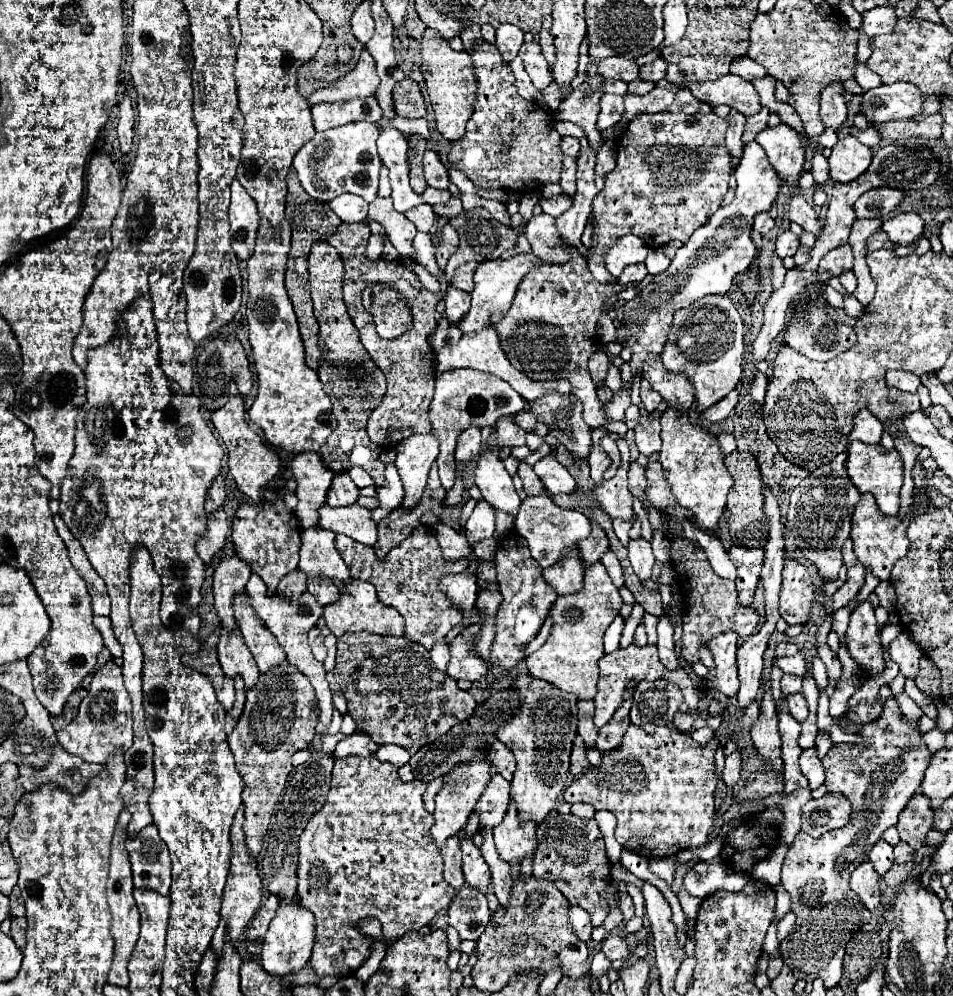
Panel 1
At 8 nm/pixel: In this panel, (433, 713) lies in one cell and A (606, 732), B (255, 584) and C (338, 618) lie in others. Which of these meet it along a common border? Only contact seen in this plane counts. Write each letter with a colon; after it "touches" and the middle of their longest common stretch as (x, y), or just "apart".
A: apart
B: touches (328, 683)
C: touches (370, 631)

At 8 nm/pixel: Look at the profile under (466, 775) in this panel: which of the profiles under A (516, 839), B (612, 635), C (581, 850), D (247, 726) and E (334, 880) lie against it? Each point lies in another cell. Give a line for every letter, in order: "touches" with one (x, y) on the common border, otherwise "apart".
A: apart
B: apart
C: apart
D: apart
E: touches (431, 834)

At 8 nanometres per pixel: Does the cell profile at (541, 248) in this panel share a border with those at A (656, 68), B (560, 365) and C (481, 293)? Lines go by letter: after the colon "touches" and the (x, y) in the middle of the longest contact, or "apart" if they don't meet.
A: apart
B: touches (562, 263)
C: touches (537, 256)

